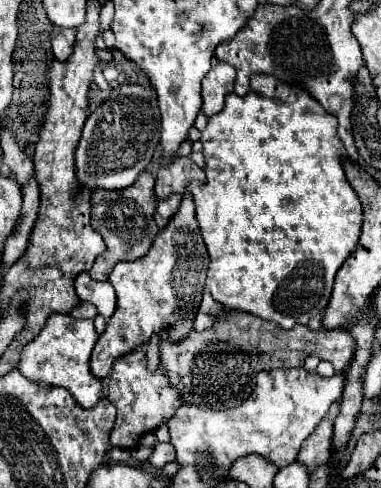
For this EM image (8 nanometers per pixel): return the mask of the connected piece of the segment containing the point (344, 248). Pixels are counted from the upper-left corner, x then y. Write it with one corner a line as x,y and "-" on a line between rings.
255,74
251,78
251,90
247,96
239,98
237,94
229,94
223,110
209,118
207,128
201,132
201,144
203,144
203,154
205,154
207,182
194,180
187,187
187,191
195,198
197,222
199,222
199,228
201,228
201,234
203,234
203,240
205,240
205,246
207,246
209,258
211,258
209,270
207,270
209,292
225,308
255,314
263,320
277,322
283,328
293,328
295,324
307,324
315,314
319,314
327,308
327,302
329,302
329,296
333,290
333,278
335,278
337,270
343,266
343,262
349,258
349,254
353,254
353,248
357,248
357,238
361,236
363,206
361,206
361,200
357,198
353,186
347,182
343,166
341,166
341,160
347,154
345,154
345,148
341,146
341,140
337,138
337,118
333,118
333,114
325,112
323,106
317,100
313,100
307,92
291,90
287,84
281,84
273,76

